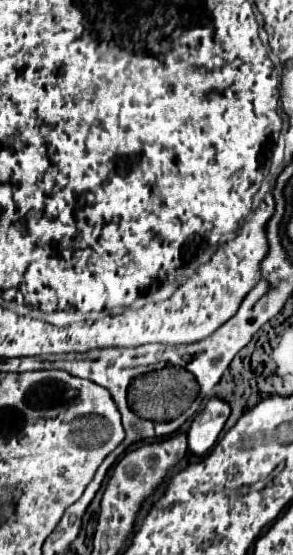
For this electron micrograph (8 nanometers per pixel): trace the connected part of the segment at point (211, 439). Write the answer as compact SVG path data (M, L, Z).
M212 398L206 408L194 418L186 438L188 452L192 456L204 456L218 440L218 434L224 428L224 422L230 416L230 406L218 398Z

